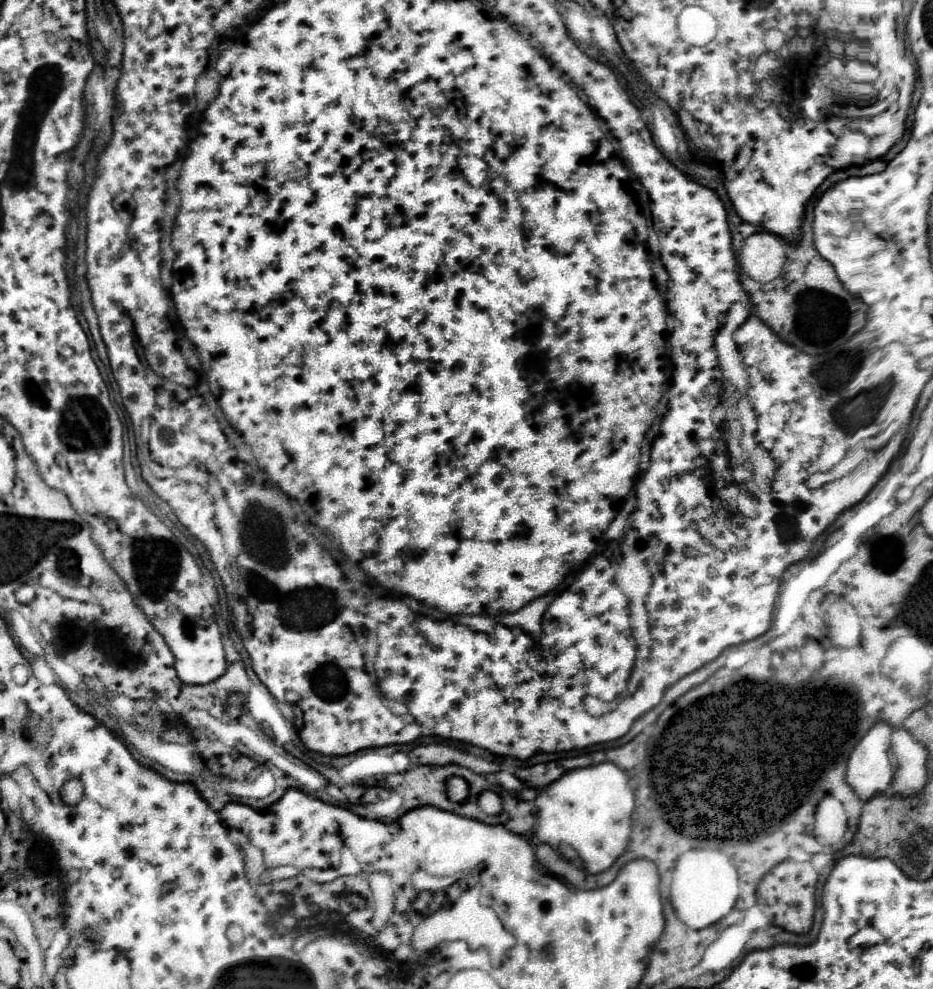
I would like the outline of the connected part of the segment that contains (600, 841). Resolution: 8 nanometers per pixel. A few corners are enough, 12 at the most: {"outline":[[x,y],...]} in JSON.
{"outline":[[614,763],[546,789],[538,841],[590,873],[626,851],[634,791]]}

